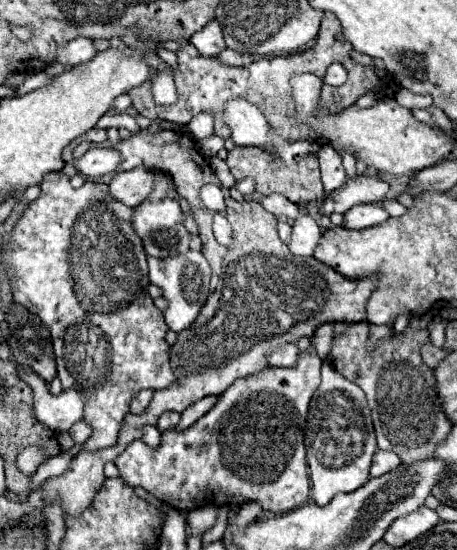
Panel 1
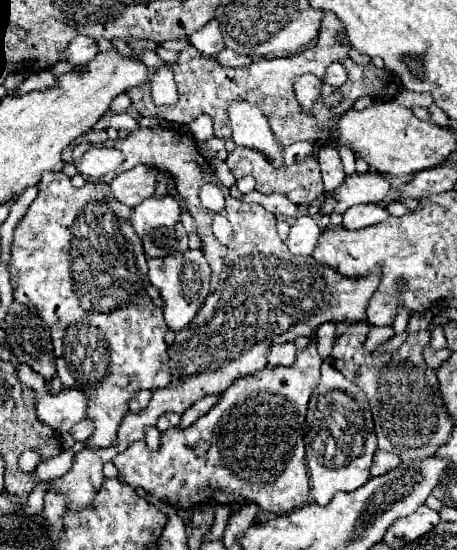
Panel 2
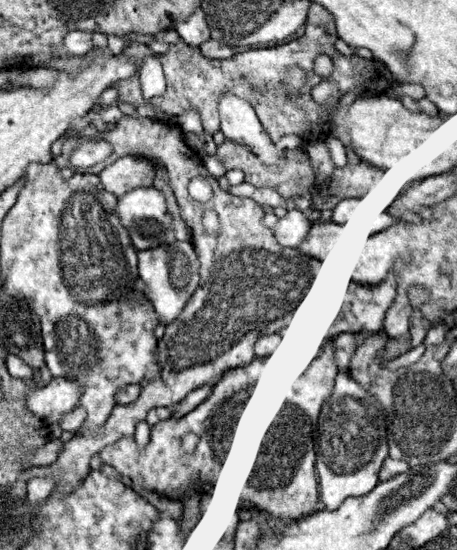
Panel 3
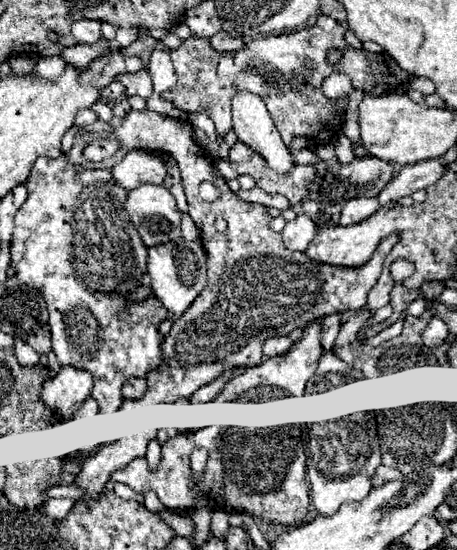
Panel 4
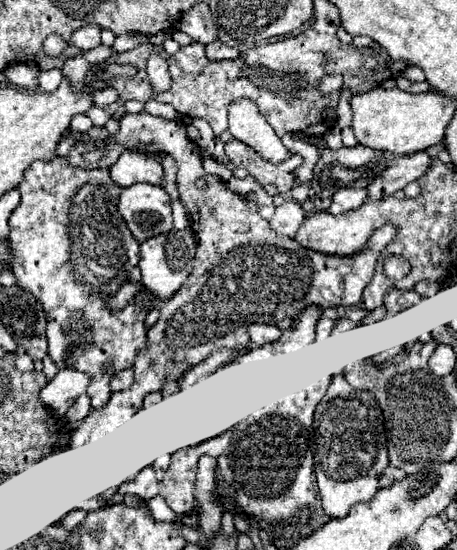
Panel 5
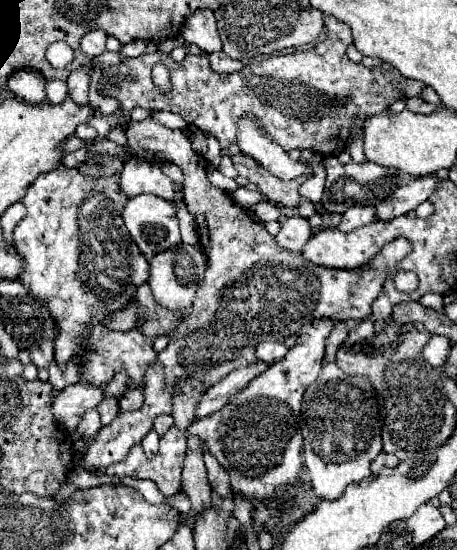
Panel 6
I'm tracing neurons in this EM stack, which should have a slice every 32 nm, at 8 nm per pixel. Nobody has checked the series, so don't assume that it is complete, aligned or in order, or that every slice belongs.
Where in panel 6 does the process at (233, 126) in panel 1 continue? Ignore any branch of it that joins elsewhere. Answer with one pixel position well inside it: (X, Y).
(252, 140)

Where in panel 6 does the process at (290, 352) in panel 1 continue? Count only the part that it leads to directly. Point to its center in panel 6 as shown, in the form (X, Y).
(269, 352)

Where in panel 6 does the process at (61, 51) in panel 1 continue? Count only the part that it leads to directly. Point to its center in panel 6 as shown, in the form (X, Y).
(94, 44)

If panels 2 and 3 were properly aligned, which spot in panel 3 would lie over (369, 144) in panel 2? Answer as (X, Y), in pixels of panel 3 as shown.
(360, 138)

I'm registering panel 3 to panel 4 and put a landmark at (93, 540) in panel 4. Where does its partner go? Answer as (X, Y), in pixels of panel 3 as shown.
(76, 520)

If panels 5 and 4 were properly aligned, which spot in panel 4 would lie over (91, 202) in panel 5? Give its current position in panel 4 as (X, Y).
(97, 201)

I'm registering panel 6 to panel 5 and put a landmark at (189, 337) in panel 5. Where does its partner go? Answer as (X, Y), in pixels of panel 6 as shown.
(203, 361)

